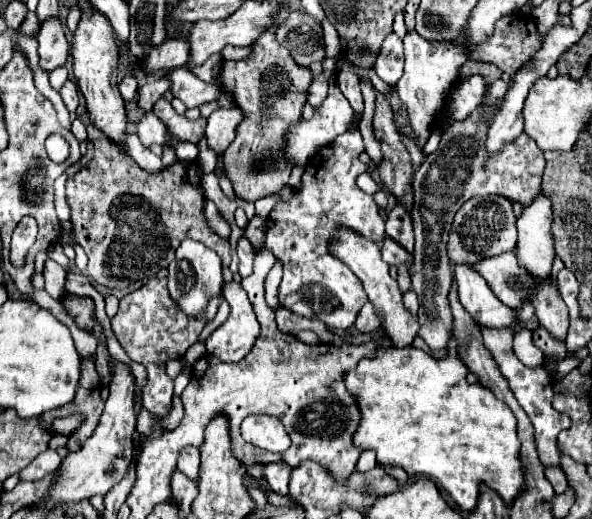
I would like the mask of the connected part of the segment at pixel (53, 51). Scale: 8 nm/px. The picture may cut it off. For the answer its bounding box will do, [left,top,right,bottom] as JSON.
[37,16,69,72]

